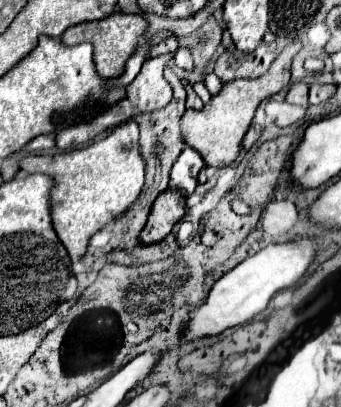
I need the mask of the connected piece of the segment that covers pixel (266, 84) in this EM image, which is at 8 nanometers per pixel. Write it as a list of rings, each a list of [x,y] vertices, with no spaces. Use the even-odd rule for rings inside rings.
[[[300,42],[288,44],[278,54],[278,58],[272,62],[270,70],[266,74],[262,74],[260,78],[228,82],[228,84],[224,84],[224,88],[218,96],[212,96],[212,100],[208,104],[204,104],[202,110],[186,110],[184,112],[184,118],[182,118],[184,140],[188,146],[192,146],[194,150],[200,152],[206,166],[222,168],[222,166],[232,164],[238,158],[242,140],[250,128],[256,108],[260,106],[262,100],[270,98],[272,94],[278,94],[282,88],[286,88],[290,84],[290,64],[298,52],[300,52]]]

